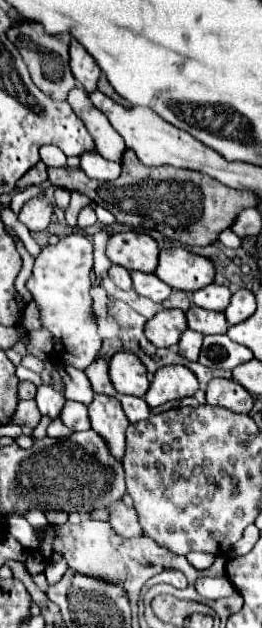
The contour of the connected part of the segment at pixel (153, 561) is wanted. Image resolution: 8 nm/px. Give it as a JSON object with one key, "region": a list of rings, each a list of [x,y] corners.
{"region":[[[89,519],[81,521],[77,525],[65,523],[65,529],[61,529],[61,525],[59,527],[47,525],[45,529],[39,529],[37,533],[39,533],[39,539],[41,539],[39,551],[41,551],[45,561],[51,561],[51,553],[55,553],[55,555],[65,557],[69,567],[79,571],[79,573],[93,575],[93,577],[99,577],[99,579],[107,579],[107,581],[113,581],[113,583],[121,583],[127,589],[127,595],[129,595],[129,601],[131,601],[133,609],[137,609],[137,599],[139,599],[141,587],[153,575],[163,573],[163,569],[181,571],[189,579],[189,587],[180,590],[180,596],[176,597],[185,600],[202,601],[202,597],[195,591],[195,581],[197,581],[197,577],[205,577],[207,570],[199,571],[199,569],[195,569],[185,557],[175,555],[169,549],[157,545],[157,541],[153,541],[147,535],[125,539],[125,537],[119,537],[111,529],[109,523],[105,523],[105,521],[89,521]]]}

